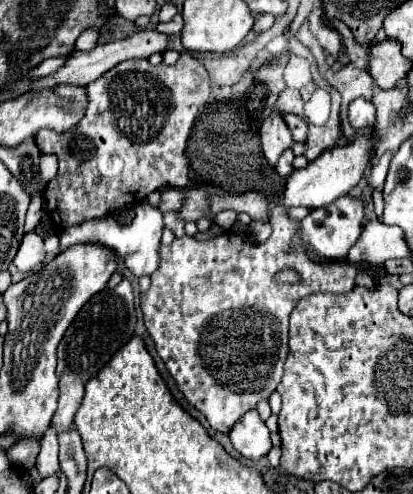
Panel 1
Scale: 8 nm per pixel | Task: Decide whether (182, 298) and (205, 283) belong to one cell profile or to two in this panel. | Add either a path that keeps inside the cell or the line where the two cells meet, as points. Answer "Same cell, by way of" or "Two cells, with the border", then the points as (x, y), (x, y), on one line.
Same cell, by way of (199, 299)

